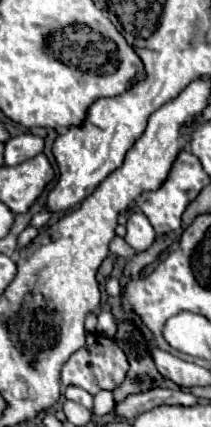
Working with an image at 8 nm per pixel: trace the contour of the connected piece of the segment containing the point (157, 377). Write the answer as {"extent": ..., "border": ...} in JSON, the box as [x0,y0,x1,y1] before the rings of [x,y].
{"extent":[114,320,172,402],"border":[[[120,320],[114,342],[126,352],[126,358],[130,362],[126,380],[114,390],[116,402],[122,402],[126,396],[136,392],[172,386],[172,382],[158,372],[150,354],[150,340],[144,336],[140,324],[136,324],[134,320]]]}

